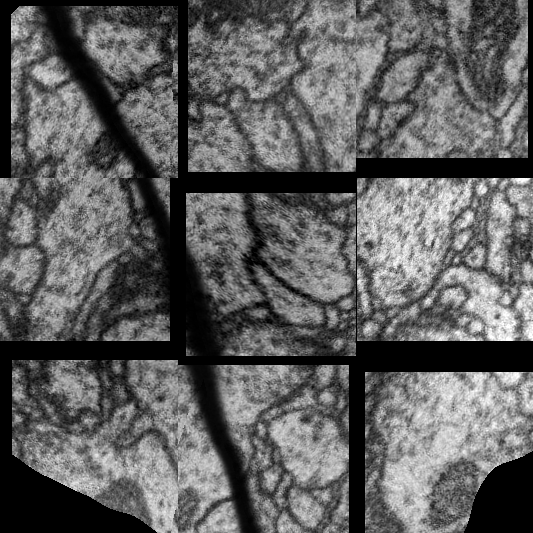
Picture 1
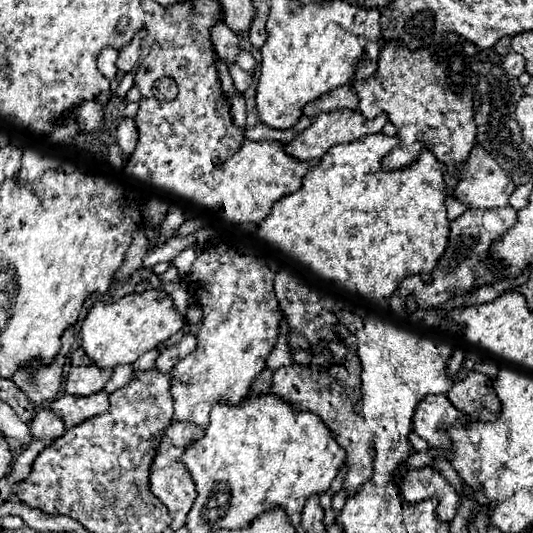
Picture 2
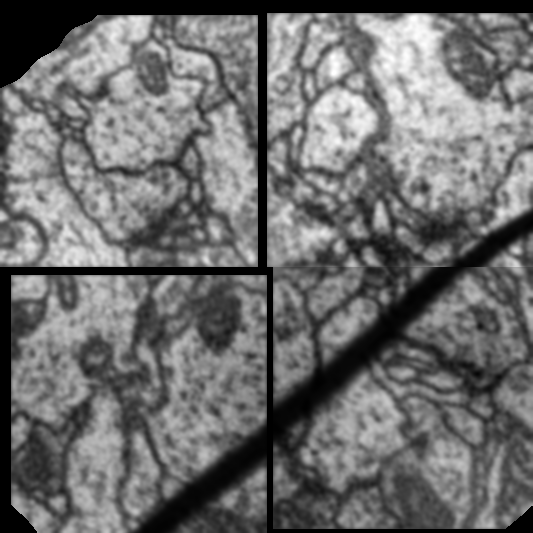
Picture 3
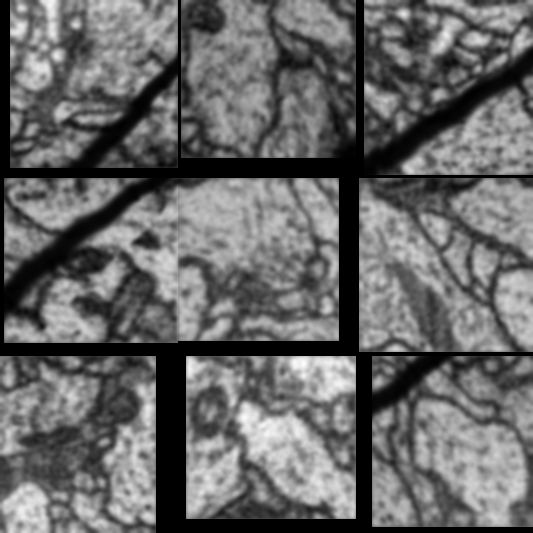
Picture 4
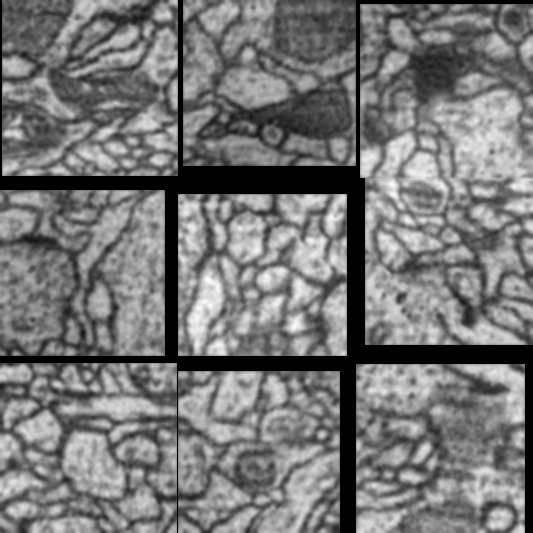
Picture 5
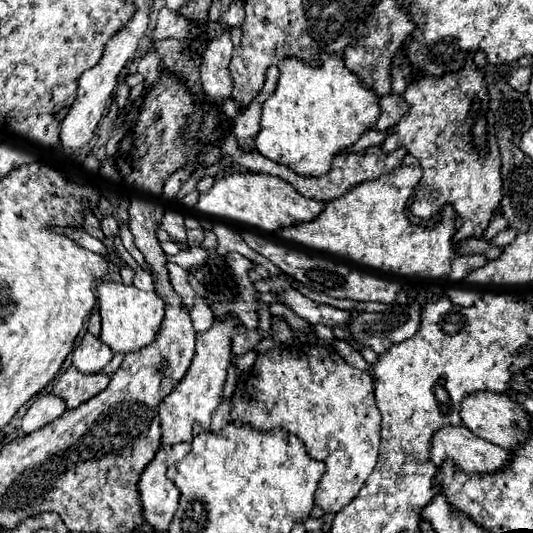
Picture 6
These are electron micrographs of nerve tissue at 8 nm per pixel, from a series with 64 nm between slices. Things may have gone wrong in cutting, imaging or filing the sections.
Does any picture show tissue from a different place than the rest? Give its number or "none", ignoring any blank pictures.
5

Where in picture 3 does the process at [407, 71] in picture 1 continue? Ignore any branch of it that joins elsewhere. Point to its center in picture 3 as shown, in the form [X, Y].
[470, 428]

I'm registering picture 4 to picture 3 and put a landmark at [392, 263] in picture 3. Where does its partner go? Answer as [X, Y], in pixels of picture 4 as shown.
[505, 28]

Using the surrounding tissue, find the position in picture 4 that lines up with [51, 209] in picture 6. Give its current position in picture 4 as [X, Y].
[268, 241]

